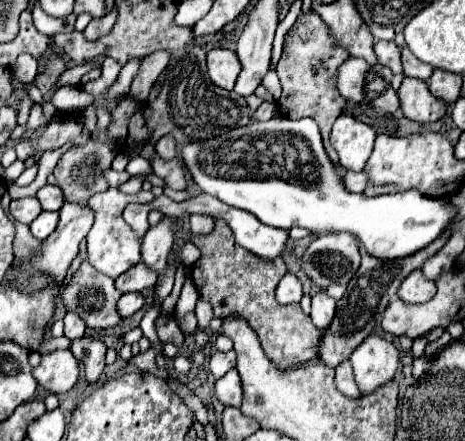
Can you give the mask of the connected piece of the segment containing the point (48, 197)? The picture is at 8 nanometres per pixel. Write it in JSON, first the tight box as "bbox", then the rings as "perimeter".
{"bbox":[37,184,65,210],"perimeter":[[[51,184],[39,188],[37,200],[41,202],[41,208],[43,210],[61,210],[61,206],[65,202],[61,188],[59,186],[51,186]]]}

